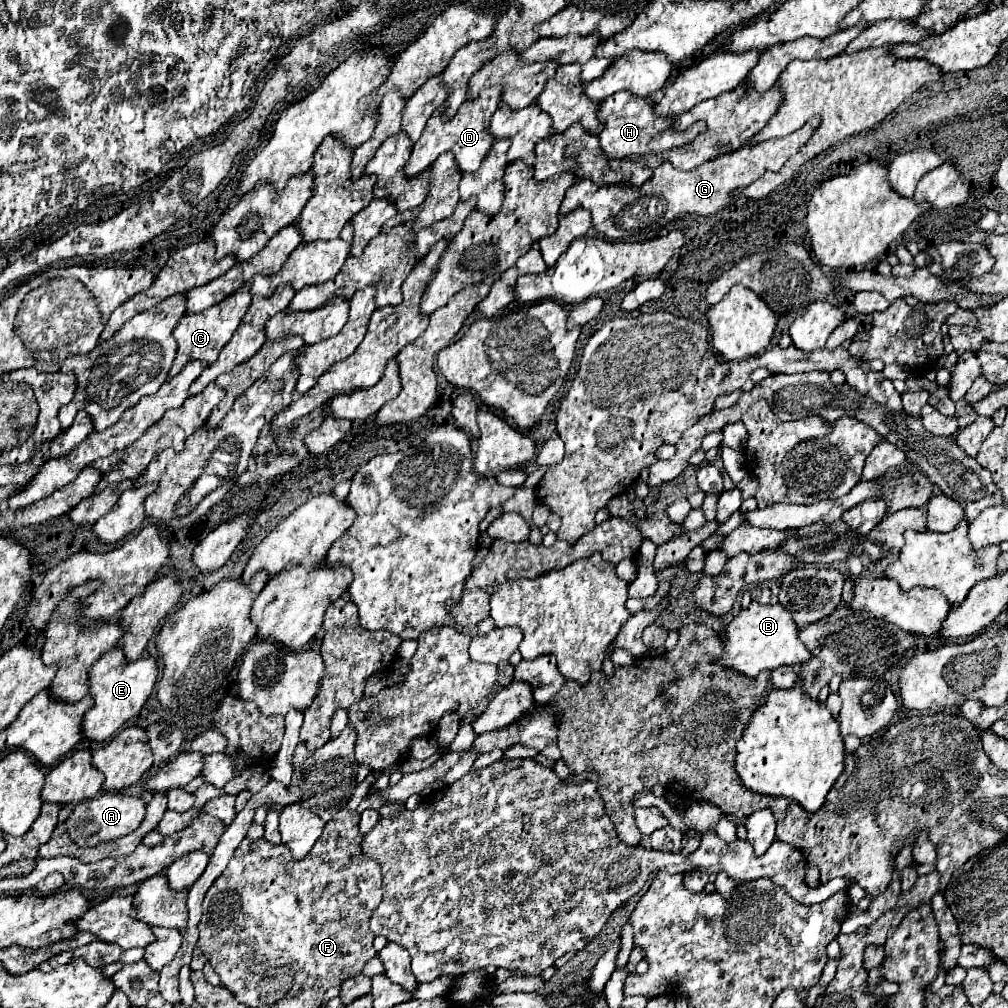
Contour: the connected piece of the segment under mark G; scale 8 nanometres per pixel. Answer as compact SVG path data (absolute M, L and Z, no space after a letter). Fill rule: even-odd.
M818 115L810 119L802 129L780 137L780 139L768 139L756 145L740 147L734 153L720 155L712 161L704 161L700 167L690 171L680 171L672 167L670 161L664 161L654 169L654 177L646 181L642 187L630 187L630 185L596 185L592 179L580 179L576 181L564 197L560 217L568 215L576 207L584 207L592 213L592 225L598 233L602 233L606 239L612 241L646 241L654 239L666 223L680 219L684 215L702 215L710 217L720 213L726 207L734 205L734 193L738 189L748 187L754 183L760 175L766 171L778 171L782 165L798 153L806 141L812 137L812 133L818 129Z

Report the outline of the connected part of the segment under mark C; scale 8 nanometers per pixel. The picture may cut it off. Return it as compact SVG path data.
M246 283L246 287L234 291L234 295L228 295L226 299L222 299L222 303L216 303L214 307L208 307L206 311L198 313L198 315L184 315L176 329L174 329L174 337L178 341L178 357L174 359L174 365L170 369L170 375L168 379L172 379L174 375L178 375L178 371L182 371L182 367L188 363L188 361L204 361L208 365L212 365L216 359L218 359L218 353L220 349L230 341L232 333L238 329L242 317L246 315L248 307L250 307L250 301L252 301L252 295L250 295L250 283Z

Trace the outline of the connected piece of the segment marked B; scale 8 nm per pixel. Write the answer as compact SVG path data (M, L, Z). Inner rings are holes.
M752 601L748 609L742 609L726 625L722 639L724 653L716 657L716 665L724 665L748 677L756 677L760 671L772 671L780 665L800 665L810 659L810 651L798 639L796 623L780 603L760 605Z

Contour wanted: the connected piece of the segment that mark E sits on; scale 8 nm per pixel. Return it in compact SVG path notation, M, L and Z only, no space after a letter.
M114 645L110 651L106 651L90 669L90 697L94 699L94 707L84 715L84 723L82 723L82 733L86 739L90 741L106 741L110 737L114 737L114 733L130 719L130 717L136 717L140 713L140 709L144 707L146 699L150 697L152 689L154 689L154 683L158 679L158 661L156 657L140 657L136 659L134 663L126 661L124 657L124 651L120 645Z

